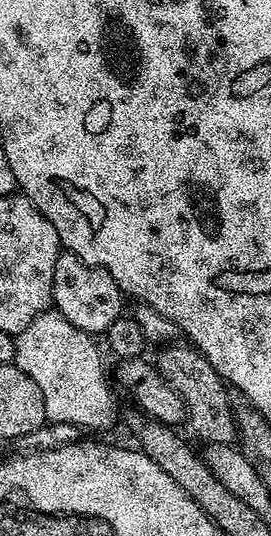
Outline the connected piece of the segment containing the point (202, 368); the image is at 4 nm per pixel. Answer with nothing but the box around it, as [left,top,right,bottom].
[154,343,238,445]

